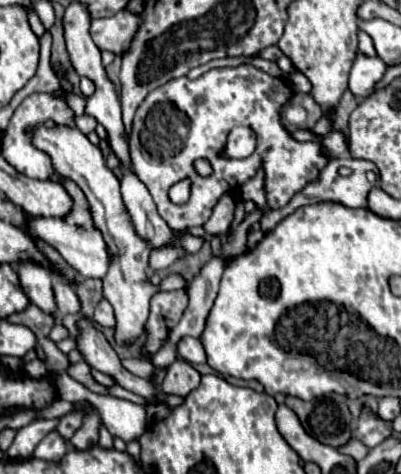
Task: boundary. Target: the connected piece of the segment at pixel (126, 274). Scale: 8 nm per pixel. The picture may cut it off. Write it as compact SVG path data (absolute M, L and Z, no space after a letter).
M46 120L44 124L38 124L32 130L32 144L50 156L52 166L60 176L68 176L74 182L78 182L78 186L86 194L92 208L94 224L102 232L110 252L110 266L108 266L108 274L102 280L102 294L112 304L116 314L116 342L126 344L138 338L138 334L144 334L144 324L150 314L148 304L152 294L158 291L182 289L186 280L180 274L168 276L162 280L160 286L154 286L148 280L146 268L148 268L148 256L152 252L152 246L146 246L146 242L142 242L142 238L138 238L138 234L134 232L132 218L120 196L120 180L106 166L102 150L96 144L92 144L86 138L86 134L82 134L74 126L64 126Z

